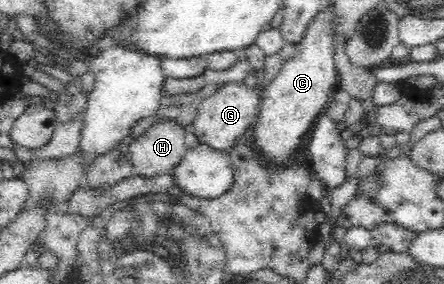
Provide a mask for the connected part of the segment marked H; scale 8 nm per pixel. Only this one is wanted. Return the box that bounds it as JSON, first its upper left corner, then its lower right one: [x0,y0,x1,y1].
[129,120,188,178]

